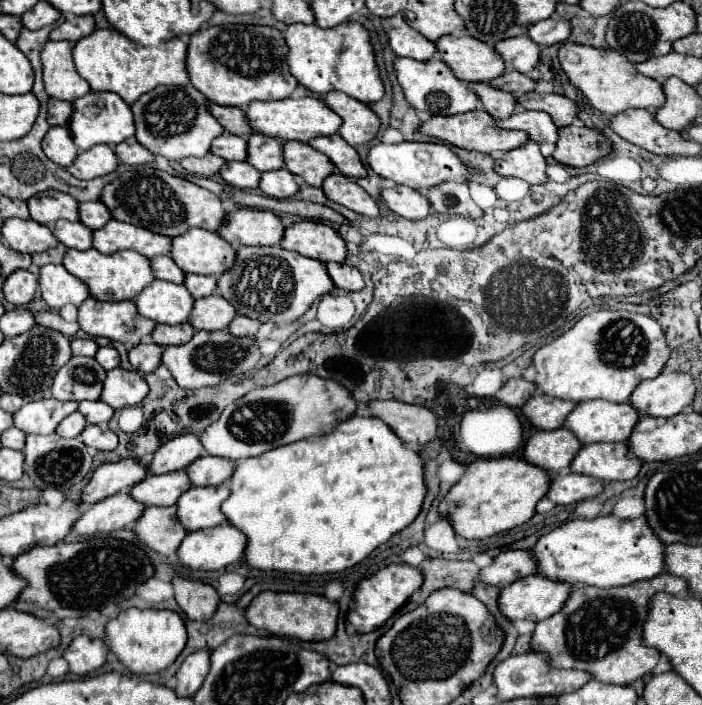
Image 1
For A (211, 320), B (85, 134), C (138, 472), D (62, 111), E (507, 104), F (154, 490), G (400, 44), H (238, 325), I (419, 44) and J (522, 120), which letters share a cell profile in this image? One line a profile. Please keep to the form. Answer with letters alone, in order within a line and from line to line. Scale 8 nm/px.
A
B
C
D
E
F
G I
H
J

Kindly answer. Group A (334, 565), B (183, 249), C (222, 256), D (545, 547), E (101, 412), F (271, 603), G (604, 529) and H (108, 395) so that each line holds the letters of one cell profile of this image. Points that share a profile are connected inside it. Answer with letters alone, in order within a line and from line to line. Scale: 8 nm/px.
A
B C
D G
E
F
H

